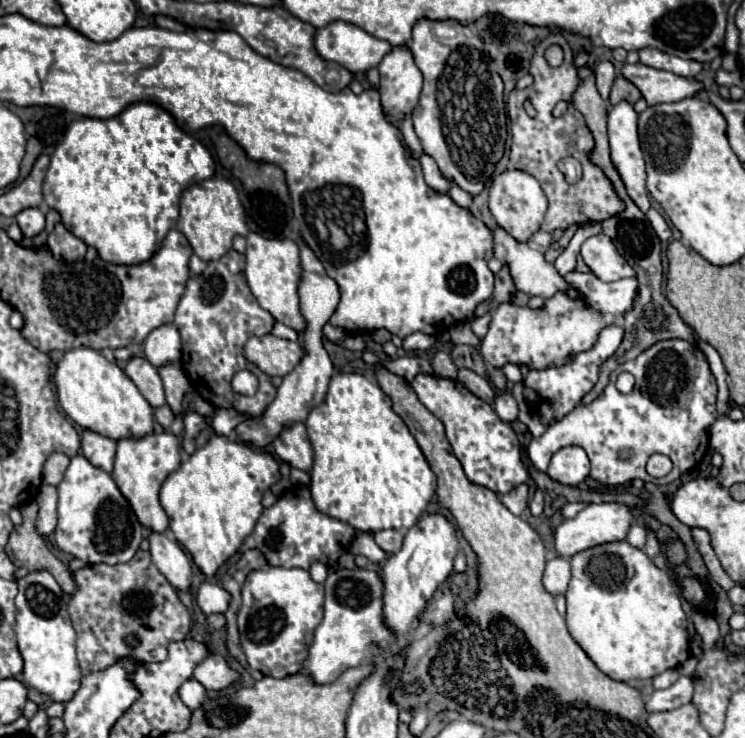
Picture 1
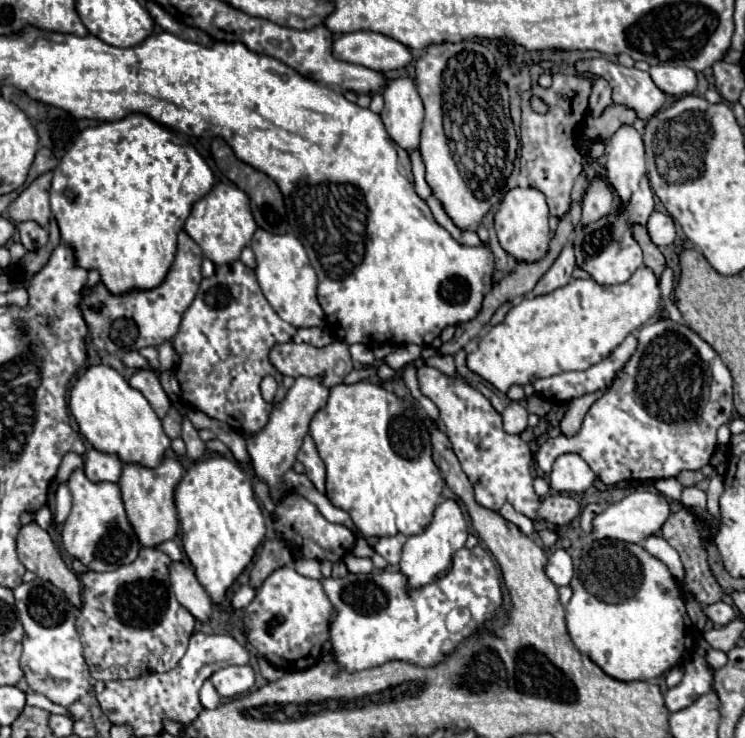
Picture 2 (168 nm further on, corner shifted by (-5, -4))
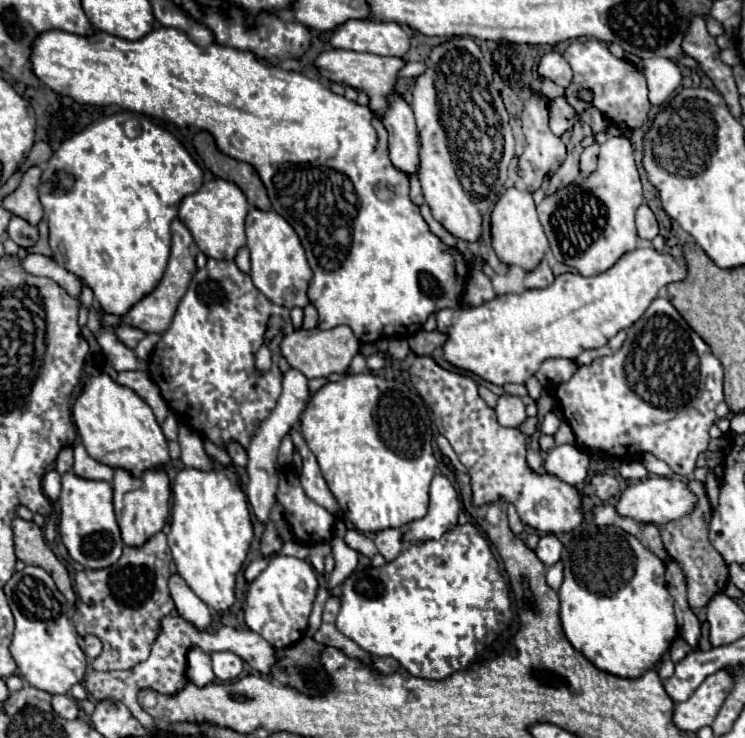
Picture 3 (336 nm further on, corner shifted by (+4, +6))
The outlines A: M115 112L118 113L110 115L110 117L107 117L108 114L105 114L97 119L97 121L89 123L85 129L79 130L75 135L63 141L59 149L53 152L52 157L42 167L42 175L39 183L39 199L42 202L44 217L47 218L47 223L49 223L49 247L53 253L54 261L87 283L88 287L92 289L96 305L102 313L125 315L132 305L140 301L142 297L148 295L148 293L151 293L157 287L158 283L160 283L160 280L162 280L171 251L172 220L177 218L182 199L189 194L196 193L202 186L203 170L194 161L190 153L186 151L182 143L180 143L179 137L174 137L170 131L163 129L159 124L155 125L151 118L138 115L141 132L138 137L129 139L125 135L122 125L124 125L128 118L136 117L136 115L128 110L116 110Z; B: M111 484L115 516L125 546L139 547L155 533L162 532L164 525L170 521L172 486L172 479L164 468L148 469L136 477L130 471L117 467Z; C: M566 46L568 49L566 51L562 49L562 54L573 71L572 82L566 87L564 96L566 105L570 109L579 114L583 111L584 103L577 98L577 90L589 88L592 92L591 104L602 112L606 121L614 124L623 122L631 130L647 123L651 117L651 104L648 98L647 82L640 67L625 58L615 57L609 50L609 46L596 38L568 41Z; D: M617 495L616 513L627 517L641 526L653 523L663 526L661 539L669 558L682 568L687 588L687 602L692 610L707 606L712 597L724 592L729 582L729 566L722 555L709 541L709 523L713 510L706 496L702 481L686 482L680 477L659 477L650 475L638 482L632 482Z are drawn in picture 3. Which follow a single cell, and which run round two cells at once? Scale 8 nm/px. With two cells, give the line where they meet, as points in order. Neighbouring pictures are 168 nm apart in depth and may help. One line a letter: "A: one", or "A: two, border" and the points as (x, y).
A: one
B: one
C: one
D: two, border (687, 482), (687, 488), (696, 498), (696, 504), (684, 516), (669, 520), (662, 525)

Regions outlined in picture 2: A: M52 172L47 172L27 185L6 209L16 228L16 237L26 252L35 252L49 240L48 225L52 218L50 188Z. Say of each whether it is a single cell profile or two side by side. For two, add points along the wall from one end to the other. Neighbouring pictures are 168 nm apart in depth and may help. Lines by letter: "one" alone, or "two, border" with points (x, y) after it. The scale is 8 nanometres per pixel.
A: two, border (15, 223), (17, 221), (34, 220), (47, 228)

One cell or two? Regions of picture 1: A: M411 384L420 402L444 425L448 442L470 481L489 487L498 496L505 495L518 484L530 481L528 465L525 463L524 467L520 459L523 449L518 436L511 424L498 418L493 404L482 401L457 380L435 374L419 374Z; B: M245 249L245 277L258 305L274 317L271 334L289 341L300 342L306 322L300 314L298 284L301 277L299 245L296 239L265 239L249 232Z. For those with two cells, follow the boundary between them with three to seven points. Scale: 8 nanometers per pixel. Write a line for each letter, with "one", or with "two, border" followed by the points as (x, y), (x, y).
A: one
B: two, border (275, 322), (283, 322), (300, 334)

